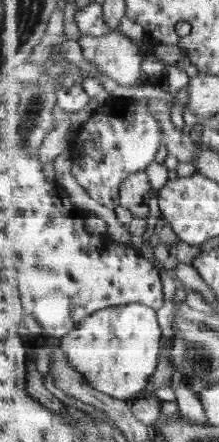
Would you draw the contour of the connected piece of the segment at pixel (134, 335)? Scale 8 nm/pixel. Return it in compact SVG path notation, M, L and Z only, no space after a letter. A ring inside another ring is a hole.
M143 303L101 309L82 321L78 329L62 337L60 348L68 355L71 367L84 375L87 383L94 389L122 401L137 399L142 395L141 391L148 387L150 377L156 373L156 367L160 363L159 355L164 346L156 310Z

